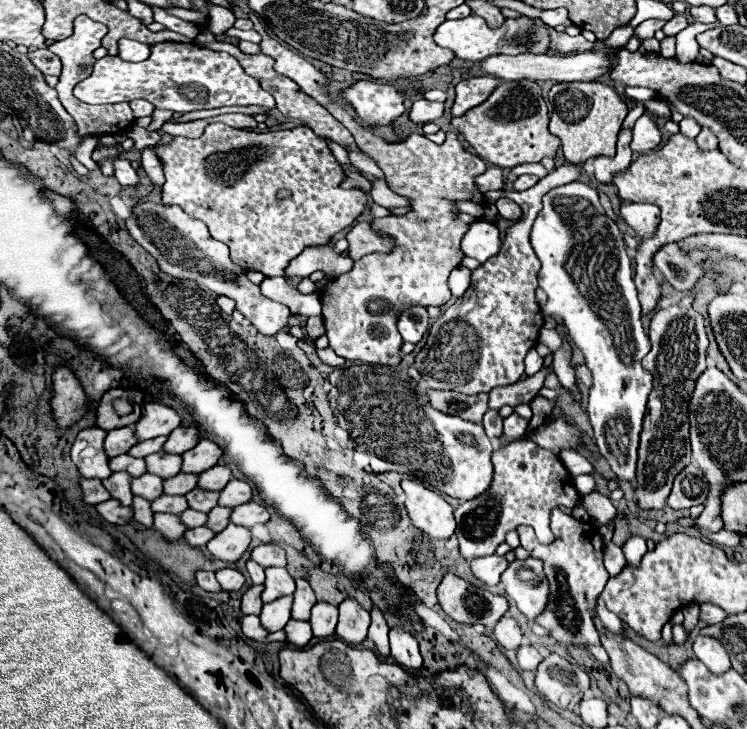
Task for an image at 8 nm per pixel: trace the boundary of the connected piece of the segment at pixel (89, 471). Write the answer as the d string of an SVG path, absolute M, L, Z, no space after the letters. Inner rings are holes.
M84 428L76 434L72 448L70 448L70 458L78 466L80 476L84 478L108 478L112 472L106 468L106 454L102 448L106 432L100 428Z

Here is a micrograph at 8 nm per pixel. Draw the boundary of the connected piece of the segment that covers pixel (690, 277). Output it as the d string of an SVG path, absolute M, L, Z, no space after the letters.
M666 244L654 254L654 264L662 270L664 278L676 290L690 290L704 274L704 268L702 268L704 258L706 258L706 252L702 250L684 254L676 244Z

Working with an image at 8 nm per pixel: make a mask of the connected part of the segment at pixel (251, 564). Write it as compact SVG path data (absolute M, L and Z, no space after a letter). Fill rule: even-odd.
M248 560L246 570L248 570L252 584L262 584L262 580L264 580L264 568L262 566L258 566L254 560Z

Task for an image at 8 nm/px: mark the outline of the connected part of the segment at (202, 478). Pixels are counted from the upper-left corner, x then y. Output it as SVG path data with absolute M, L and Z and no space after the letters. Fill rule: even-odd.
M212 466L212 468L204 470L202 474L198 474L198 488L210 490L210 492L218 492L218 490L222 490L228 484L230 478L232 478L230 468L226 468L226 466Z

